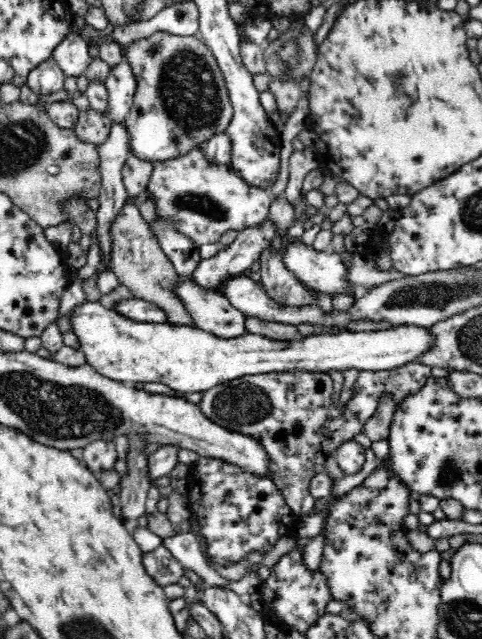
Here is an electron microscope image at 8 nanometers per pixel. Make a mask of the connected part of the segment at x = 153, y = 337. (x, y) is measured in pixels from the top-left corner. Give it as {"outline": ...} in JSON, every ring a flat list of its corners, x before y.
{"outline":[[99,301,85,303,73,308,72,331,77,335,80,349,85,355,86,364,113,381,121,381,128,385,136,382,162,383,172,390,183,394,205,393,217,385,238,378,261,373,336,373,347,369,360,371,382,371,395,369,401,365,416,362,425,351,433,347,432,333,428,327,417,325,397,325,391,329,377,331,346,331,339,334,322,334,302,336,299,341,275,341,259,334,247,333,234,338,220,338,194,326,175,325,164,322,138,322,119,312,105,308]]}

